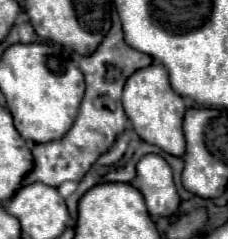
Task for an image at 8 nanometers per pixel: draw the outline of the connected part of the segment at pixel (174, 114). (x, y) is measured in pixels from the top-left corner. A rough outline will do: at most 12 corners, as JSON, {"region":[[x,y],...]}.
{"region":[[167,69],[133,73],[123,107],[143,141],[185,153],[185,103]]}

